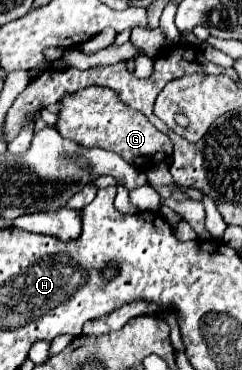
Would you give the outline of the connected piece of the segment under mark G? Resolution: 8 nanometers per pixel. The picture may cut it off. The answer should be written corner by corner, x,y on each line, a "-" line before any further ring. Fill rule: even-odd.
86,87
76,93
64,95
58,101
58,105
60,105
60,113
56,121
56,131
62,137
74,139
84,147
106,145
104,149
118,153
124,161
132,163
138,171
142,171
142,167
162,163
172,153
172,141
168,139
168,135
158,131
146,119
146,115
142,115
140,111
132,111
130,107
120,103
112,89

